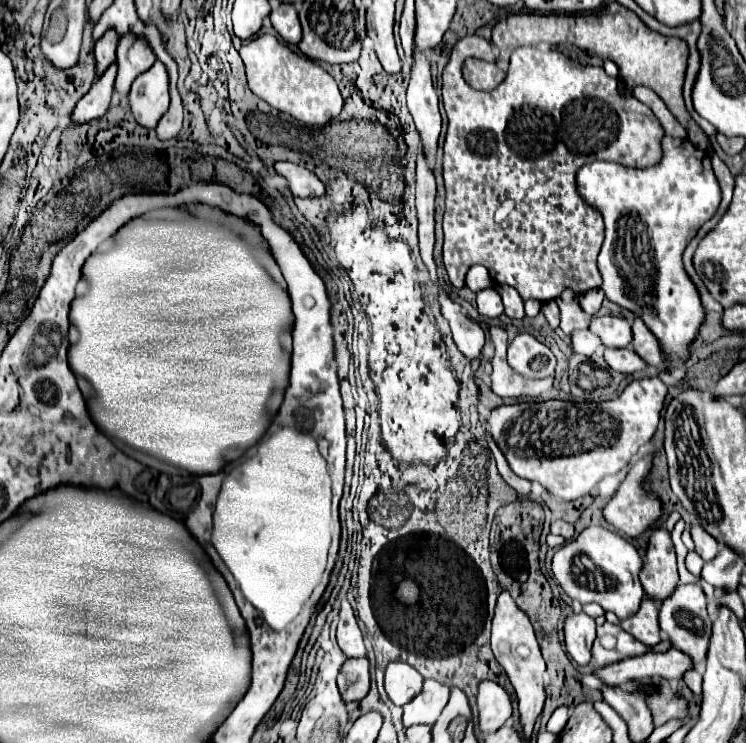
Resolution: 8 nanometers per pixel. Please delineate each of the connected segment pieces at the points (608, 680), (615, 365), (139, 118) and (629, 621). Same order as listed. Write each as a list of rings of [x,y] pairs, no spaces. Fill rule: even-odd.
[[[670,648],[668,652],[646,652],[644,656],[632,656],[608,668],[598,668],[594,670],[594,676],[600,680],[600,684],[624,686],[632,680],[648,680],[652,676],[682,680],[684,672],[688,672],[690,668],[692,660],[688,660],[688,654]]]
[[[606,348],[602,356],[604,356],[608,368],[612,368],[616,372],[622,372],[622,374],[634,374],[634,372],[644,370],[644,366],[646,366],[644,360],[640,360],[636,356],[636,352],[630,352],[628,348],[622,348],[622,350]]]
[[[162,62],[140,74],[130,90],[130,110],[136,122],[144,128],[156,128],[158,120],[168,110],[168,74]]]
[[[644,598],[642,604],[640,604],[640,610],[638,610],[634,616],[622,620],[620,626],[622,626],[628,634],[636,636],[636,640],[640,640],[642,644],[648,644],[650,648],[656,646],[656,644],[660,644],[658,606],[656,606],[656,602],[650,600],[650,598]]]

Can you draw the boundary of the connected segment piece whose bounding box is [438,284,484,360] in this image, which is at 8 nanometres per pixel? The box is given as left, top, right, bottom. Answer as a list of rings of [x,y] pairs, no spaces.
[[[438,284],[438,302],[442,308],[442,316],[448,320],[452,338],[458,346],[458,350],[468,358],[468,360],[480,360],[480,352],[484,346],[484,330],[472,322],[464,312],[462,306],[456,304],[446,290]]]

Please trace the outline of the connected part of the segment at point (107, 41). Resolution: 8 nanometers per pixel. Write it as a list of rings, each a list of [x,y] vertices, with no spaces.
[[[106,32],[94,46],[94,60],[96,60],[96,76],[100,78],[104,70],[116,62],[116,44],[118,36],[116,32]]]

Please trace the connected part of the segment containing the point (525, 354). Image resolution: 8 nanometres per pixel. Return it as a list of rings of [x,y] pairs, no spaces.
[[[522,332],[508,346],[508,364],[526,378],[546,378],[554,374],[556,360],[548,346]]]

